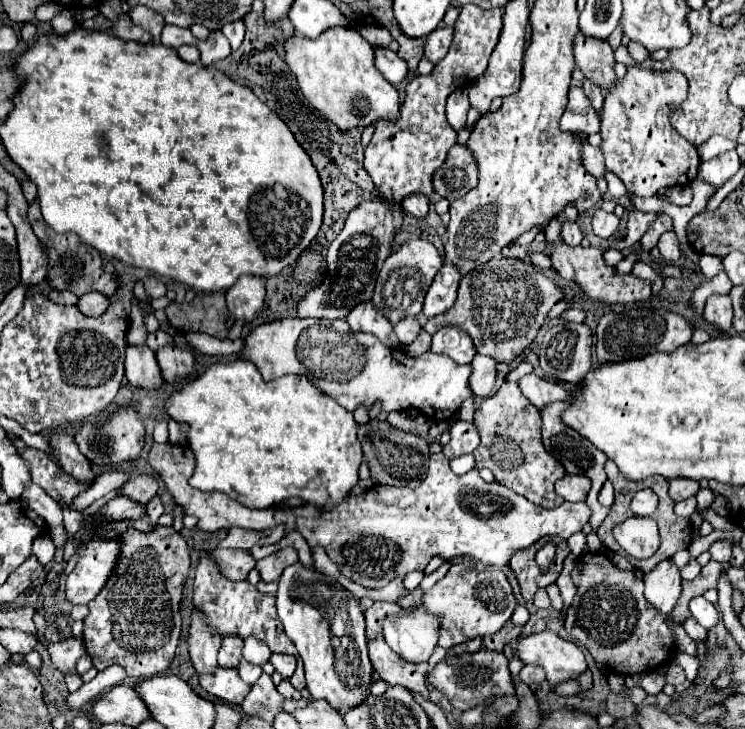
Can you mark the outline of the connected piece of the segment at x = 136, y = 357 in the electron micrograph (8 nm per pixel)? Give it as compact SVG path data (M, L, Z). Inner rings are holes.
M143 345L143 347L127 347L127 359L125 359L125 375L129 383L137 389L145 391L157 391L163 385L161 369L157 365L155 353Z

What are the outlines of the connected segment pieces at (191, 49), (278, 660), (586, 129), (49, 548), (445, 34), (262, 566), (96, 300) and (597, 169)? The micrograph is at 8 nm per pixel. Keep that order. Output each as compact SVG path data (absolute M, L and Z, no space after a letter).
M183 45L183 47L177 49L177 53L179 53L179 57L183 61L189 61L189 63L197 63L199 61L199 49L195 45Z
M273 655L271 663L277 669L277 673L281 673L283 679L289 679L295 671L295 659L289 657L289 655Z
M571 87L569 103L561 117L561 131L581 131L585 135L597 133L601 127L601 119L597 111L591 107L589 99L585 97L581 87Z
M49 533L39 535L39 537L35 539L35 543L33 543L33 555L35 555L43 565L47 565L47 563L53 559L53 555L55 555L55 545L53 545Z
M437 27L427 39L425 39L425 57L437 65L449 51L449 45L451 45L451 39L453 39L453 27Z
M285 547L265 559L259 559L257 561L257 571L261 573L261 579L265 583L271 583L271 581L277 581L281 577L281 571L293 563L297 563L299 557L297 557L297 551L293 547Z
M89 293L89 295L83 295L79 297L79 303L77 303L79 311L83 315L89 315L89 317L97 317L101 313L105 313L105 309L109 307L109 299L101 293Z
M585 143L585 147L583 147L583 165L597 179L605 177L605 173L607 173L607 167L605 167L603 159L605 157L601 155L601 147L593 147L593 145Z

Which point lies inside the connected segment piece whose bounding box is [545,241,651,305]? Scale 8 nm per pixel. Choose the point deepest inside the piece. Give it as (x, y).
(586, 267)

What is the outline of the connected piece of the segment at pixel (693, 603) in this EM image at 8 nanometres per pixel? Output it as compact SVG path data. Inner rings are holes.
M695 597L695 599L691 599L691 601L689 601L689 611L691 611L691 615L693 615L705 629L713 627L713 625L717 623L717 617L719 617L715 605L709 603L705 597Z

